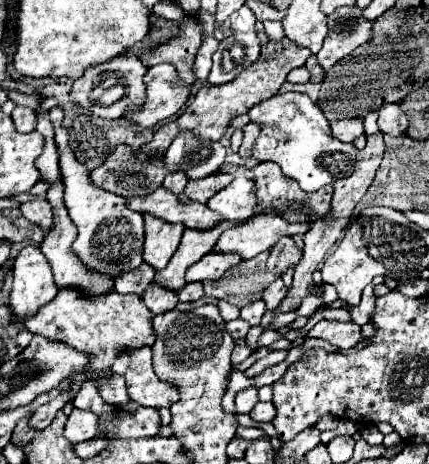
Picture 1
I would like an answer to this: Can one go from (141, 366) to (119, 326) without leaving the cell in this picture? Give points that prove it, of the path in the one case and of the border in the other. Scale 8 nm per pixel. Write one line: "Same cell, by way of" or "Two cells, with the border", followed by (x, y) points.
Two cells, with the border (110, 371), (112, 369), (115, 356), (120, 351), (124, 352), (125, 350), (141, 348), (141, 346), (151, 347)

